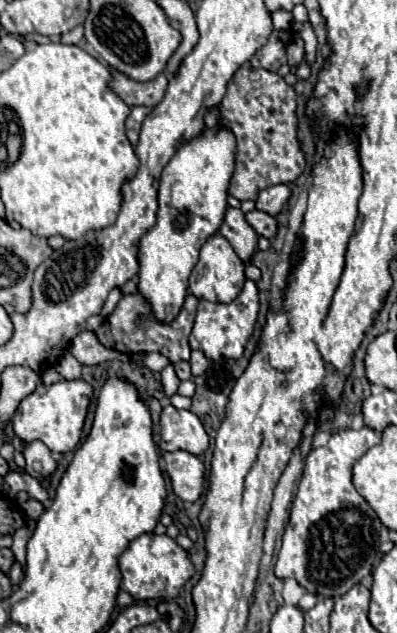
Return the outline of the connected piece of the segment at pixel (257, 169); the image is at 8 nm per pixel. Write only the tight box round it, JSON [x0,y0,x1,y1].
[218,65,306,201]

